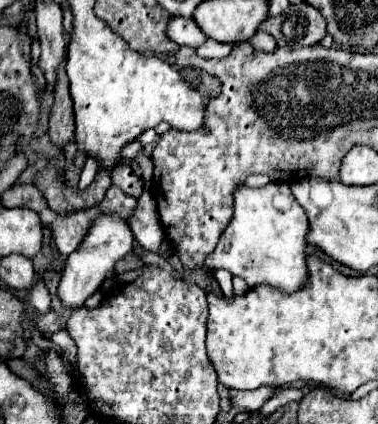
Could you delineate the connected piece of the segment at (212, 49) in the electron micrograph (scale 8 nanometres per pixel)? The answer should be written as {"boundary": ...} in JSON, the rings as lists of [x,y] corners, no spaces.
{"boundary":[[[209,40],[209,42],[205,42],[203,46],[197,48],[197,54],[205,56],[205,58],[223,58],[229,52],[231,52],[229,44],[219,44],[219,42],[213,42],[213,40]]]}

